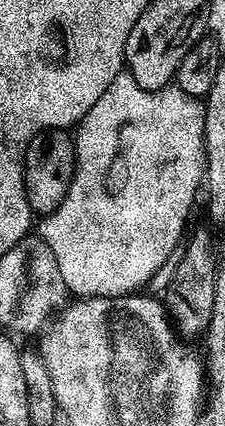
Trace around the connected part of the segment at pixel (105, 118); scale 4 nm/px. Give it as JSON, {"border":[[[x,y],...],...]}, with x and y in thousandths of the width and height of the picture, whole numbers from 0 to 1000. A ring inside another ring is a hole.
{"border":[[[556,164],[516,176],[507,192],[471,202],[471,221],[453,221],[453,230],[436,230],[436,239],[418,239],[418,249],[400,249],[400,258],[364,275],[356,289],[333,293],[338,397],[320,411],[302,453],[293,465],[276,465],[258,493],[209,500],[182,514],[196,519],[182,526],[173,519],[169,526],[169,552],[240,594],[240,615],[258,615],[276,662],[293,662],[307,688],[324,697],[578,695],[618,688],[653,669],[658,657],[684,653],[684,634],[702,634],[702,624],[738,615],[742,601],[778,582],[804,580],[827,554],[827,538],[840,533],[836,505],[871,479],[871,448],[889,451],[911,430],[902,277],[907,249],[876,228],[827,221],[804,207],[778,202],[751,202],[698,216],[631,211],[631,202],[613,202],[613,192],[596,192],[582,174]]]}

